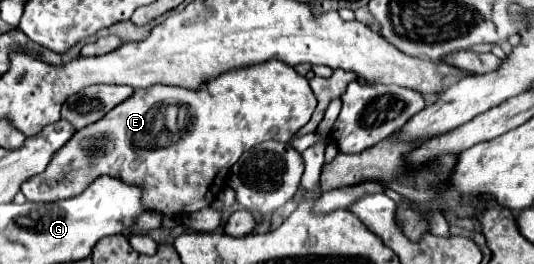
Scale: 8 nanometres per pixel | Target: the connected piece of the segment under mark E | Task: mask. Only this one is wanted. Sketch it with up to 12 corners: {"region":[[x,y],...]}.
{"region":[[279,60],[135,90],[81,128],[29,202],[107,174],[143,208],[209,206],[217,178],[315,110]]}

